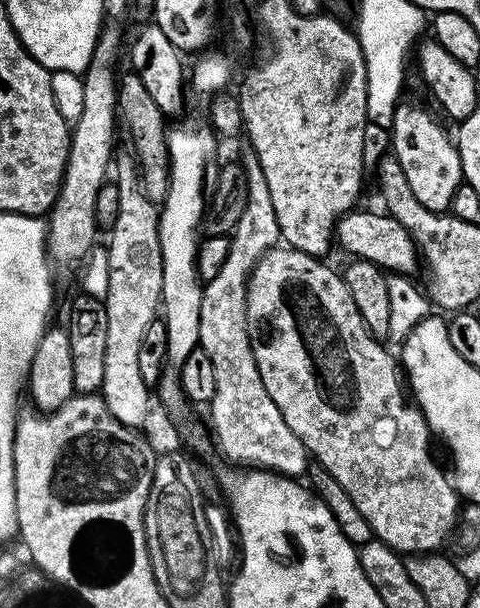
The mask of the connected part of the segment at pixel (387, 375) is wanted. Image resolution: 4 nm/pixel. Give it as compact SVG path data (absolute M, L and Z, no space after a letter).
M278 244L249 273L245 327L263 388L267 388L267 396L275 400L287 428L299 436L312 461L331 472L339 480L339 488L351 496L351 504L359 508L359 516L367 520L376 541L402 556L440 551L458 525L459 495L450 475L445 475L429 455L431 431L420 410L407 401L398 359L394 355L392 358L365 327L344 277L321 262L320 257Z

